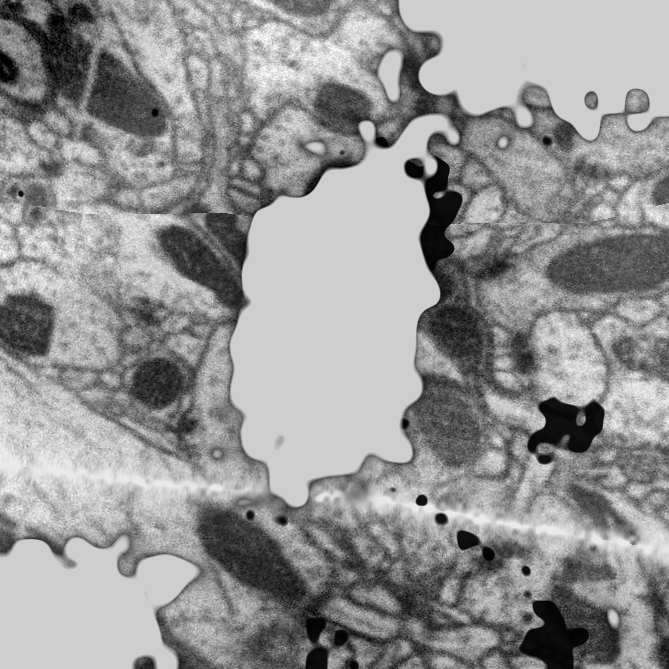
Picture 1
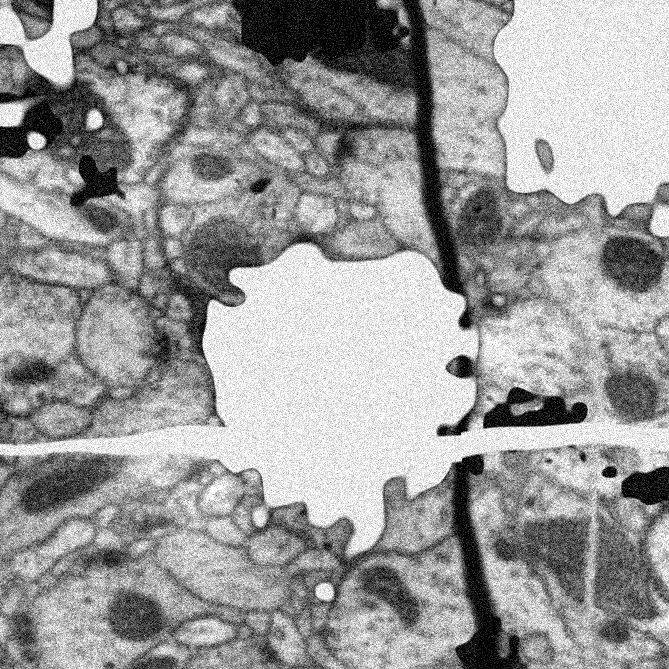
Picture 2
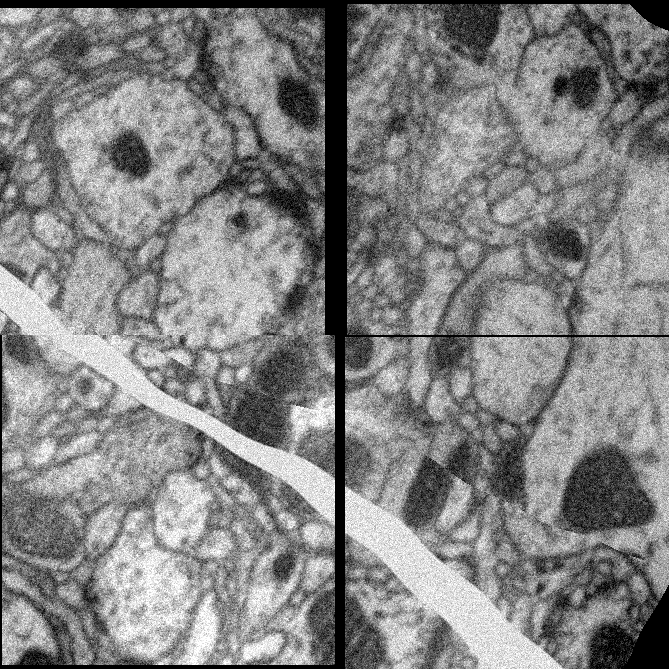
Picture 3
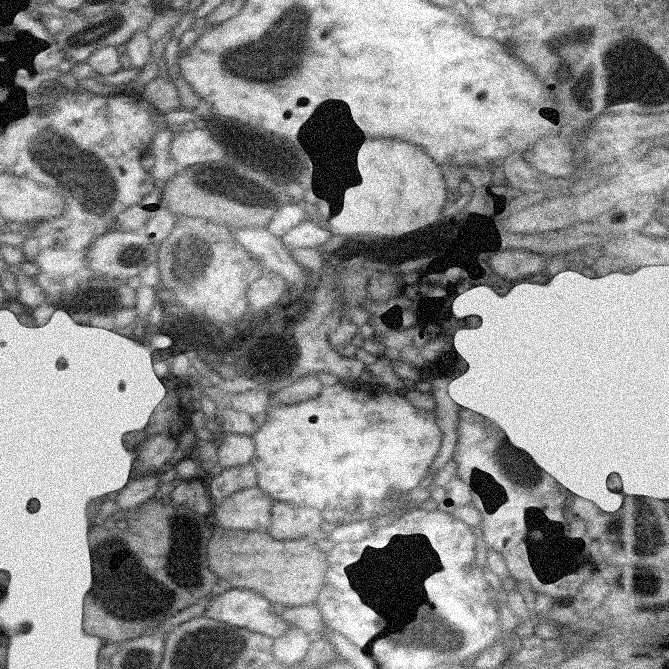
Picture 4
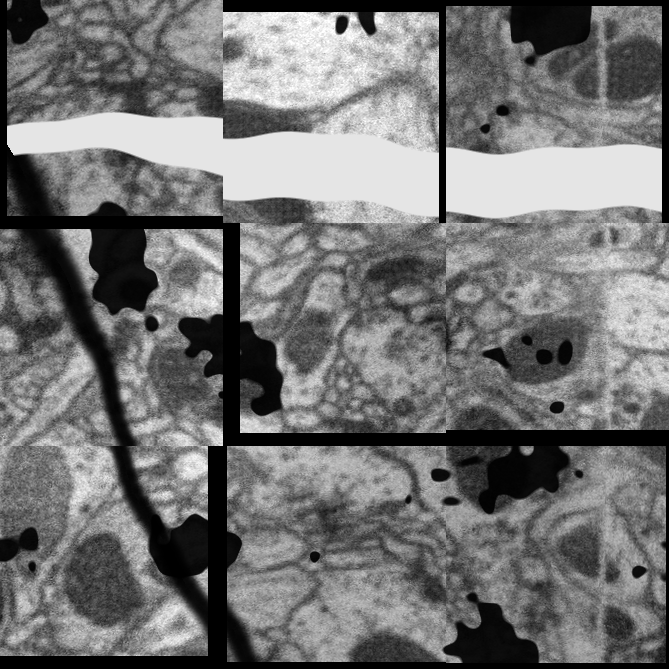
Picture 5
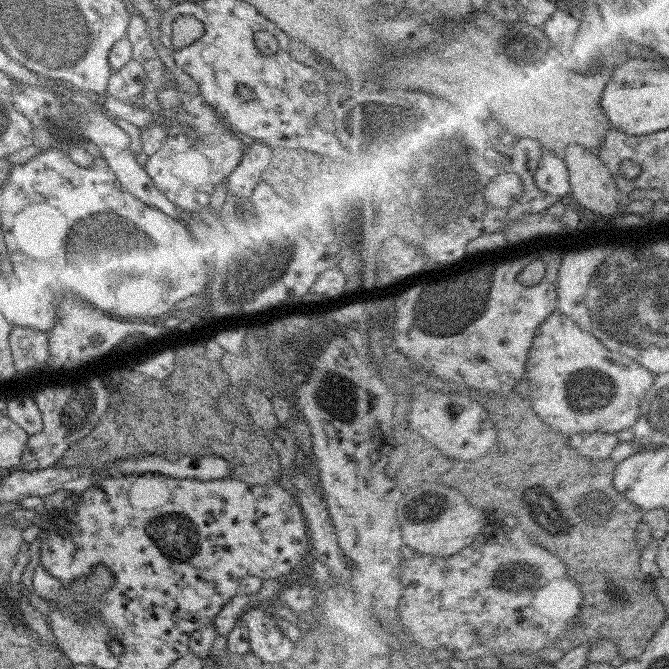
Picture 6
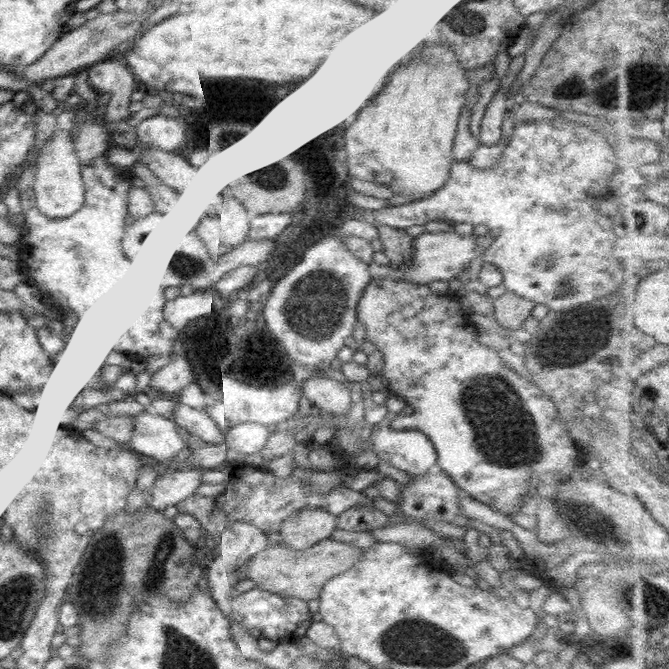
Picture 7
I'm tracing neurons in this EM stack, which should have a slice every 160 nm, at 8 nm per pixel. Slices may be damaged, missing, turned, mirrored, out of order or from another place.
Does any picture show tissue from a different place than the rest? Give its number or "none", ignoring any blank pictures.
6

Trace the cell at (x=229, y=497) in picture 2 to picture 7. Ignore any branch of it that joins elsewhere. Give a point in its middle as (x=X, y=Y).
(x=246, y=439)

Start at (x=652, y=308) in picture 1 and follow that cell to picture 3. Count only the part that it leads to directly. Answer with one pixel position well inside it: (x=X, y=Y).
(x=100, y=530)

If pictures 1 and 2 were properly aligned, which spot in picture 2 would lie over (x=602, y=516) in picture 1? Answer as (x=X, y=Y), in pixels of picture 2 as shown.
(x=44, y=199)

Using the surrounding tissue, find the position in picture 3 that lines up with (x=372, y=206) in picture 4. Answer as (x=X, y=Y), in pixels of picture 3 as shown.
(x=512, y=349)

